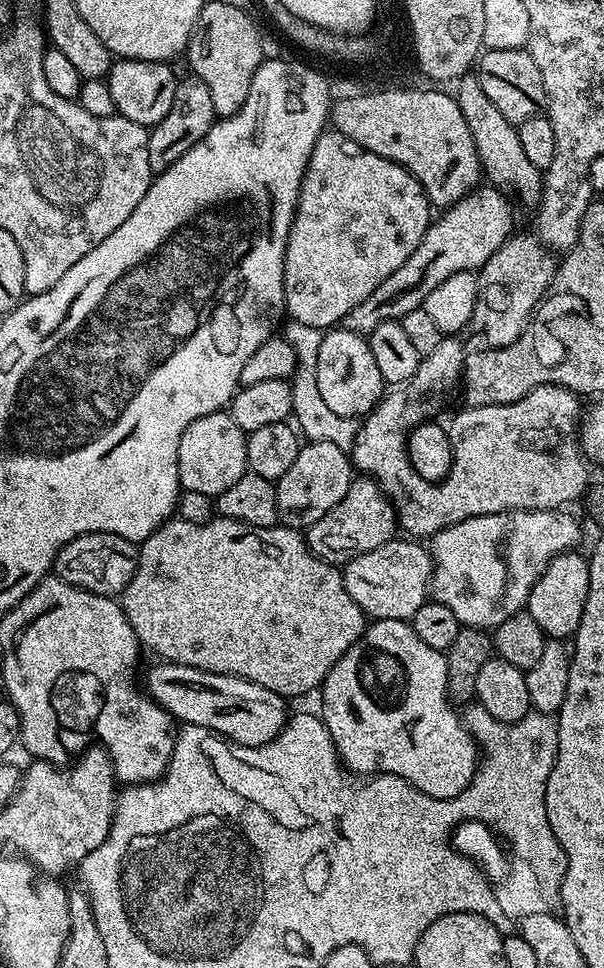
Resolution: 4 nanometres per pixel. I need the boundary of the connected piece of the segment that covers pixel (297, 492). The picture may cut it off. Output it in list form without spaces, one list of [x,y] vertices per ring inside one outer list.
[[[311,441],[301,447],[298,458],[290,470],[275,481],[276,497],[280,507],[280,524],[285,528],[307,530],[322,514],[326,514],[338,502],[354,479],[354,469],[349,453],[334,446],[332,442]]]

